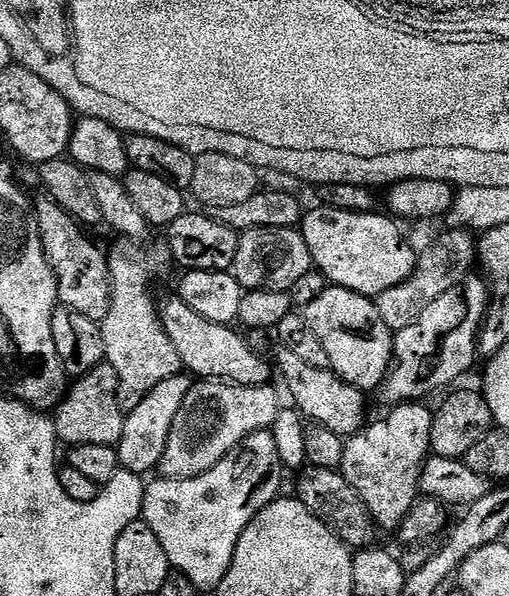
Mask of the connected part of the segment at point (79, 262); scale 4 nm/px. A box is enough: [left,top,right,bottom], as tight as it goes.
[35,197,113,323]

